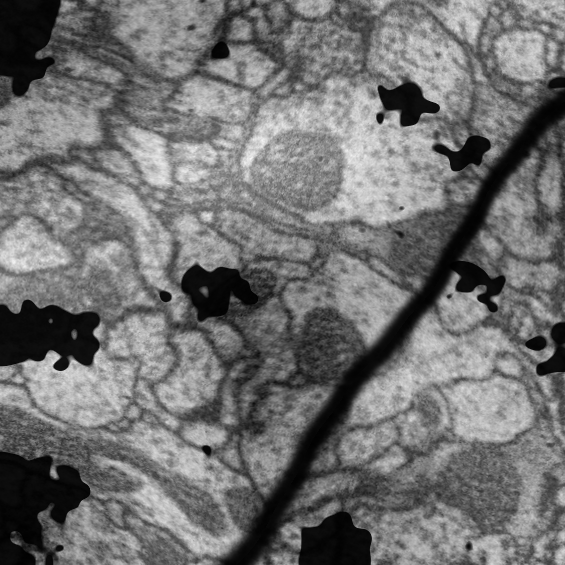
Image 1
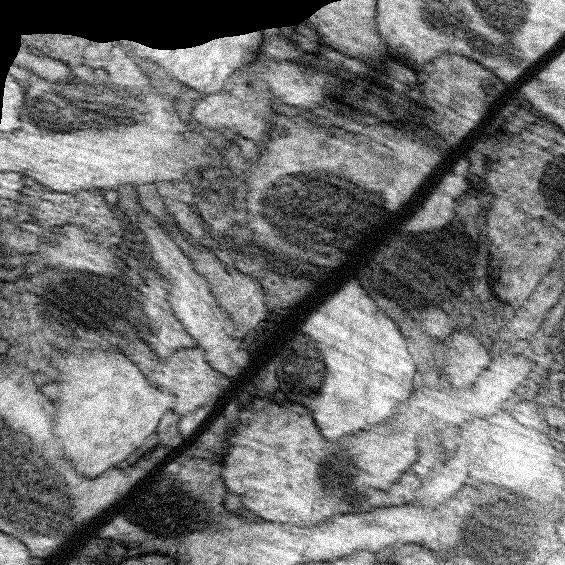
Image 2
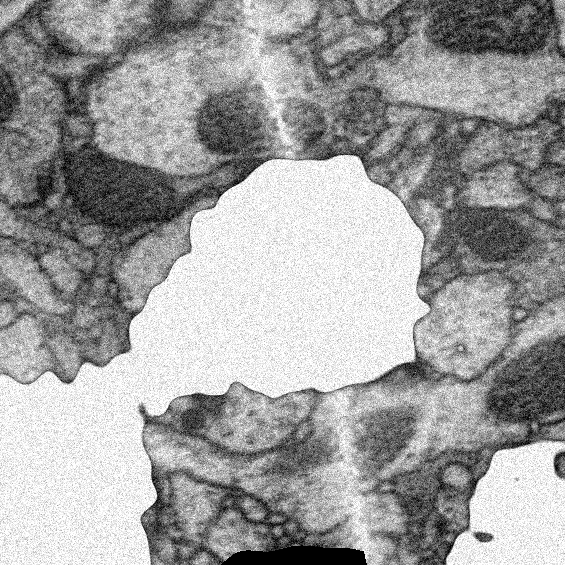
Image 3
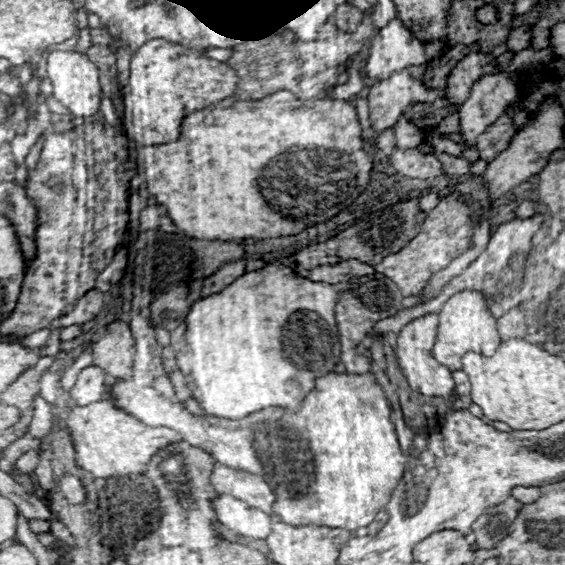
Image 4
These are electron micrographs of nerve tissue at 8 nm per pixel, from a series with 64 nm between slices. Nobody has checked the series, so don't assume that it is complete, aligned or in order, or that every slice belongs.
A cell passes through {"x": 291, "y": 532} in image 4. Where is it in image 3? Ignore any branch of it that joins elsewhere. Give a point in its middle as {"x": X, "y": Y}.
{"x": 196, "y": 506}

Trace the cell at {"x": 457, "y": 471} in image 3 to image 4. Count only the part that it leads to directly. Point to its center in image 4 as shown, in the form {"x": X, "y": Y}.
{"x": 523, "y": 494}

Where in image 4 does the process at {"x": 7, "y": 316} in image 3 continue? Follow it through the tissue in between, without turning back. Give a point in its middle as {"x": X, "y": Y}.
{"x": 89, "y": 389}

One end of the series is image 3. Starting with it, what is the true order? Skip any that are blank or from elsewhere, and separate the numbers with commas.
3, 2, 1, 4

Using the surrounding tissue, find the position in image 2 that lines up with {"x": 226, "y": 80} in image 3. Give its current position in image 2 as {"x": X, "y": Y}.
{"x": 365, "y": 177}

